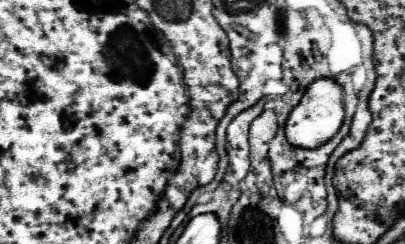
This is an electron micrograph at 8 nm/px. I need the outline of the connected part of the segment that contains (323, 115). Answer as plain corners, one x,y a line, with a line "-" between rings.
327,77
315,79
307,87
301,101
289,113
289,119
285,125
285,135
287,135
289,143
293,143
295,147
319,147
321,143
325,143
325,139
331,139
339,131
343,117
345,117
343,87
335,79
327,79

